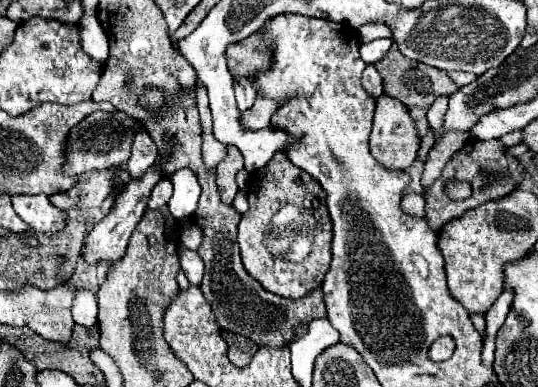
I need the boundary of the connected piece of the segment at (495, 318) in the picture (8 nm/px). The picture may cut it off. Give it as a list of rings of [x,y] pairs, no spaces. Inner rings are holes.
[[[504,290],[500,298],[492,304],[492,308],[486,312],[486,340],[484,340],[484,350],[482,350],[482,360],[492,366],[494,362],[494,346],[496,346],[496,334],[500,326],[506,320],[508,308],[512,304],[512,292]]]

